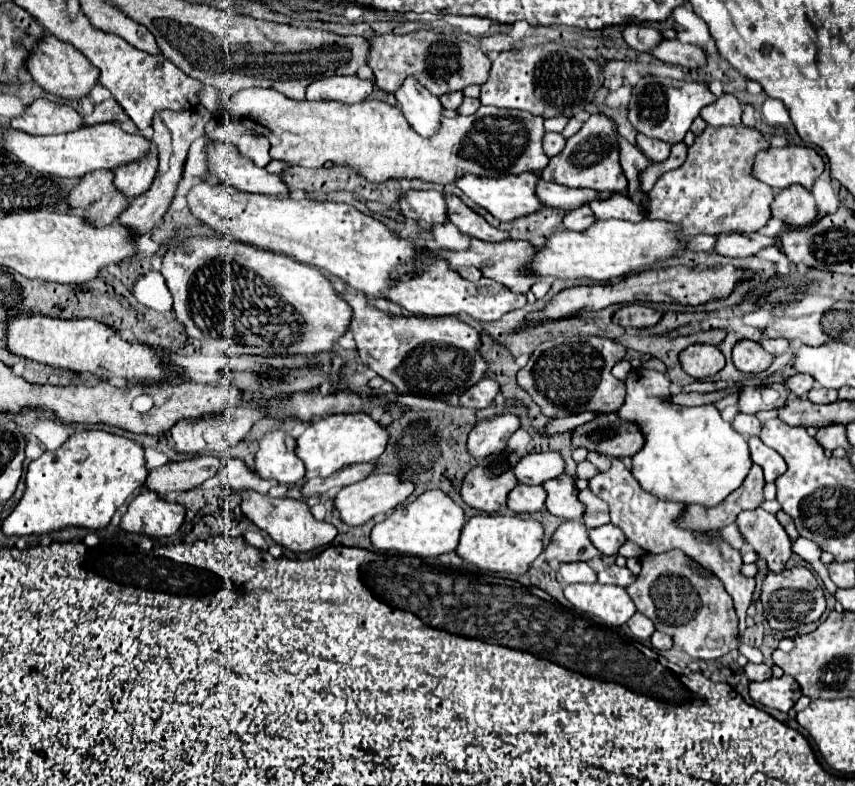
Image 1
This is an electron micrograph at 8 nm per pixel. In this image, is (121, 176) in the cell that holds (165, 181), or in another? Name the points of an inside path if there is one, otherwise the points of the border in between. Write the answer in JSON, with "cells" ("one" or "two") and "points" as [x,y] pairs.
{"cells":"two","points":[[130,201],[145,194],[152,187],[159,166],[159,160],[155,152]]}

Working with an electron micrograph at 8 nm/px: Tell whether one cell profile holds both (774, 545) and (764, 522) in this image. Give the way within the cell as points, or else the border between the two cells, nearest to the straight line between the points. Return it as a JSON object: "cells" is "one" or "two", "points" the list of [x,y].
{"cells":"one","points":[[767,534]]}

